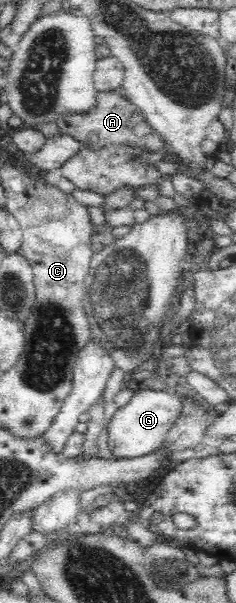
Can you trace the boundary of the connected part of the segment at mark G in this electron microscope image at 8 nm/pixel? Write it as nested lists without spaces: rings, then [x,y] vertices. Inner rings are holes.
[[[152,388],[138,389],[124,406],[117,408],[105,427],[110,454],[118,458],[132,458],[157,449],[167,440],[180,409],[181,399],[174,390],[166,393]]]

